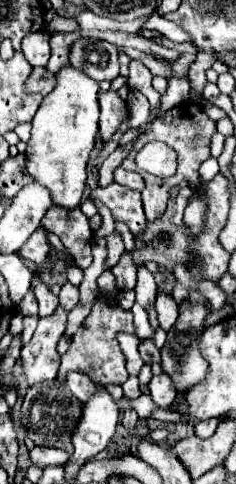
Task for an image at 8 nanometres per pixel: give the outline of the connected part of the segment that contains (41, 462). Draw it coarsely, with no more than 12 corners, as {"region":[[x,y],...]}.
{"region":[[35,446],[29,458],[35,466],[61,466],[69,454],[57,448]]}

